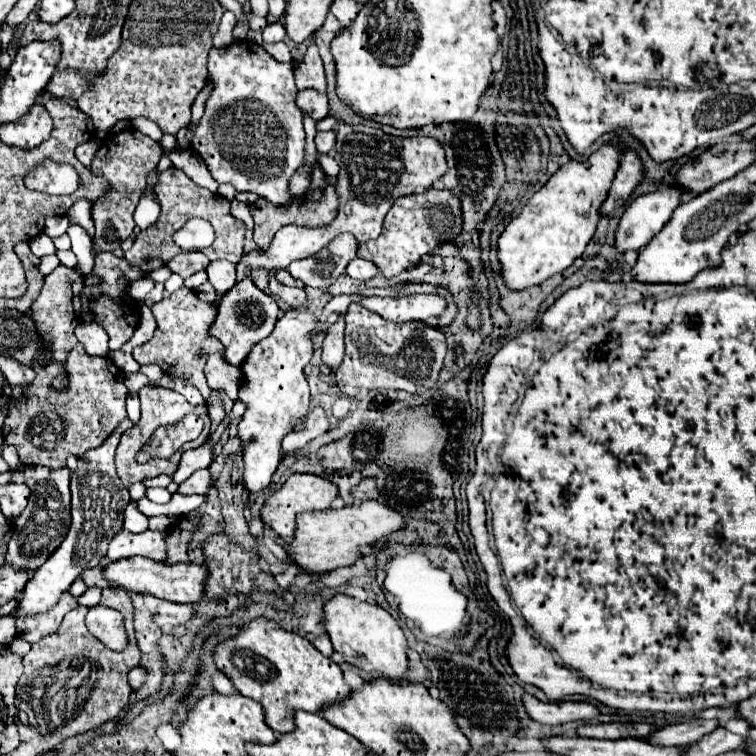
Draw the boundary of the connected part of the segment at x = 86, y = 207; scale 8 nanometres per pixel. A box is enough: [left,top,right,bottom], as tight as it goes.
[67,201,95,239]

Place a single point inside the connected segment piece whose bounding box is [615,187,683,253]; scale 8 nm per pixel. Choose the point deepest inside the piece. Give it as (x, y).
(647, 214)

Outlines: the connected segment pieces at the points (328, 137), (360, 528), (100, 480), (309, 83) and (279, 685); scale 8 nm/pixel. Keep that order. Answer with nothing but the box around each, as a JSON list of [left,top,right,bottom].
[[315,131,335,153],[287,501,403,575],[19,417,133,613],[295,43,325,93],[213,617,351,733]]

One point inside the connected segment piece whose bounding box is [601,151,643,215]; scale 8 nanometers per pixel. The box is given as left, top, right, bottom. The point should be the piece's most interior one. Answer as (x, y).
(629, 174)

